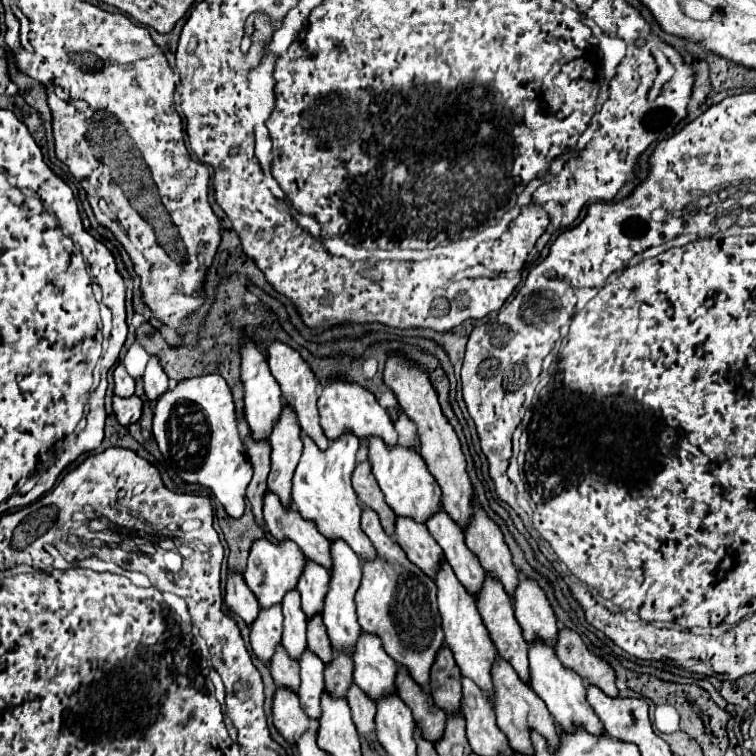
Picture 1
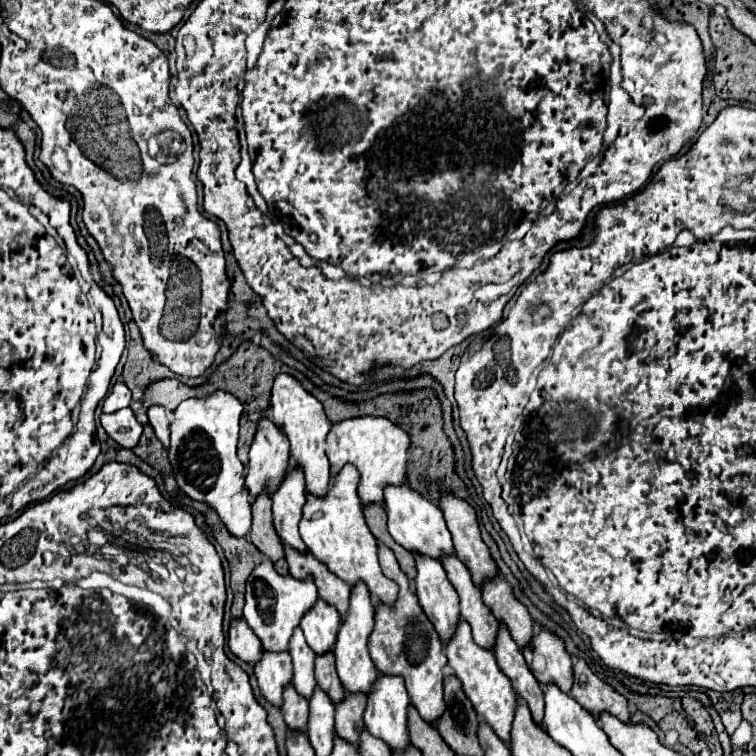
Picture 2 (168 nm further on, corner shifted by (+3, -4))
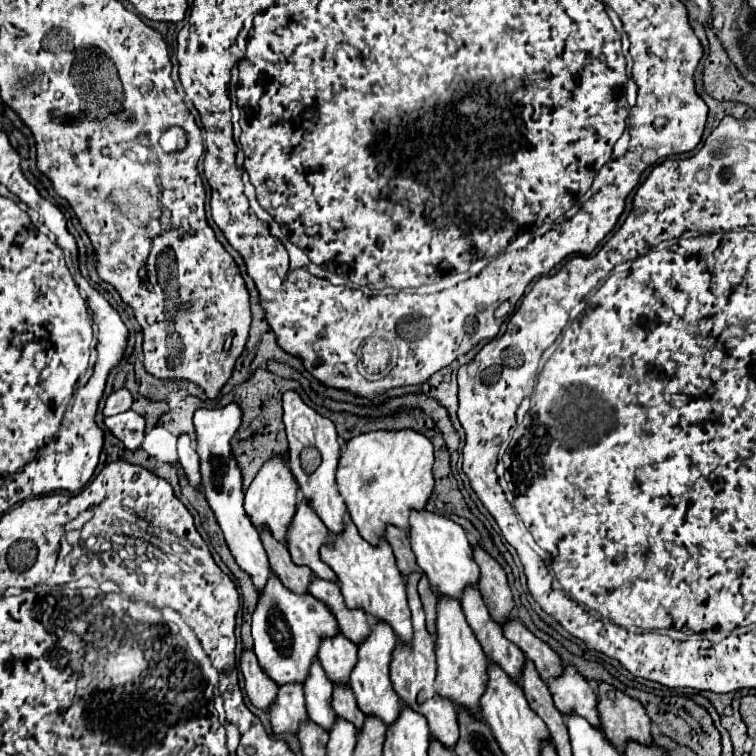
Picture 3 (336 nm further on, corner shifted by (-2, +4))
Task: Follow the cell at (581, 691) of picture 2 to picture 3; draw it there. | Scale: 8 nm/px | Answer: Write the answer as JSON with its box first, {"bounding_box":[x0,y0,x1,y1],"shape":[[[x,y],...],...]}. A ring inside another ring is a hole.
{"bounding_box":[596,681,652,749],"shape":[[[606,681],[596,683],[596,695],[600,727],[618,749],[622,749],[626,739],[638,739],[642,743],[652,741],[650,717],[646,715],[640,701],[628,697]]]}

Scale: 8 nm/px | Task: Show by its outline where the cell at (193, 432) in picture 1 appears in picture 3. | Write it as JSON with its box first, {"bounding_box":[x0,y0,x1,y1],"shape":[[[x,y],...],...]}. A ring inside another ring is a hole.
{"bounding_box":[194,401,270,589],"shape":[[[236,401],[228,403],[222,409],[196,409],[194,411],[194,429],[196,429],[196,453],[200,457],[200,475],[202,475],[202,491],[206,495],[206,501],[210,503],[218,525],[224,533],[224,539],[238,561],[238,565],[254,579],[256,589],[262,589],[262,583],[266,583],[270,575],[268,557],[262,547],[262,541],[258,537],[258,531],[254,525],[250,525],[250,519],[242,507],[244,491],[242,491],[242,471],[238,461],[232,453],[232,437],[242,425],[242,409]]]}

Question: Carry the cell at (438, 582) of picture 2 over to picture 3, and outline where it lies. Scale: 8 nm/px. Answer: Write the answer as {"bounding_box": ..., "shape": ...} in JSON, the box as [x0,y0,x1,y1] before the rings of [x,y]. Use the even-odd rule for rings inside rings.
{"bounding_box":[434,595,486,715],"shape":[[[436,595],[436,663],[438,663],[438,675],[434,689],[442,695],[452,699],[452,703],[460,707],[468,707],[472,713],[480,715],[480,695],[486,687],[486,655],[468,625],[464,611],[456,599],[450,599],[448,595]]]}

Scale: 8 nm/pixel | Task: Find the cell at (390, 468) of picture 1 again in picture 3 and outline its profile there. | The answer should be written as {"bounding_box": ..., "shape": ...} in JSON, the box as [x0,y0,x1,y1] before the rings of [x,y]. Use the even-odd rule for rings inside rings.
{"bounding_box":[408,509,480,599],"shape":[[[428,509],[410,511],[408,539],[410,539],[412,551],[416,555],[416,561],[422,567],[422,571],[428,575],[434,591],[460,599],[466,585],[478,583],[480,571],[478,571],[478,565],[474,563],[472,547],[466,539],[464,529],[458,523],[454,523],[452,519],[448,519],[440,513],[428,511]]]}

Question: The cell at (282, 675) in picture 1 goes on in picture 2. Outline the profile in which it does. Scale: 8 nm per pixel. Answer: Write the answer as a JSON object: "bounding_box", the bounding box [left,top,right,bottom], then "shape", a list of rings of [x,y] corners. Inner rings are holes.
{"bounding_box":[283,685,309,733],"shape":[[[289,685],[283,693],[283,715],[285,723],[293,733],[307,733],[307,719],[309,719],[309,703],[301,697],[293,685]]]}

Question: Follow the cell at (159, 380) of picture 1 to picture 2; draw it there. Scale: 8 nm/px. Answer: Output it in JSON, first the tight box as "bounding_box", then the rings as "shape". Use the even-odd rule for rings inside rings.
{"bounding_box":[147,405,169,449],"shape":[[[153,405],[147,411],[147,417],[149,417],[149,423],[151,423],[157,439],[163,443],[165,449],[169,449],[169,419],[167,419],[165,409],[159,405]]]}

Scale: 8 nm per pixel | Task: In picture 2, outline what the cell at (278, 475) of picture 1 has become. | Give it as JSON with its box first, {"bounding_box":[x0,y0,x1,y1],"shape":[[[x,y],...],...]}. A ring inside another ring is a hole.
{"bounding_box":[271,467,307,551],"shape":[[[291,467],[287,471],[285,481],[273,493],[271,501],[273,501],[273,523],[279,539],[297,551],[307,551],[297,531],[297,525],[301,521],[301,507],[305,505],[305,479],[297,467]]]}

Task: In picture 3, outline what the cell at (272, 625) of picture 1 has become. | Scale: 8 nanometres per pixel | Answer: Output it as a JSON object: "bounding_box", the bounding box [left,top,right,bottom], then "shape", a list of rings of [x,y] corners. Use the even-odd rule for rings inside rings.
{"bounding_box":[268,683,306,735],"shape":[[[284,683],[278,687],[276,699],[268,707],[270,723],[276,735],[298,731],[298,723],[306,717],[304,691],[300,683]]]}

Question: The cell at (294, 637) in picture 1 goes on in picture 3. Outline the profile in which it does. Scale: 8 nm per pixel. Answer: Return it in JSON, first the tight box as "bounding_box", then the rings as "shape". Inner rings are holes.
{"bounding_box":[304,657,336,729],"shape":[[[314,657],[308,677],[304,681],[304,695],[306,695],[306,709],[308,717],[314,719],[314,723],[322,725],[324,729],[330,729],[330,723],[334,723],[336,713],[330,707],[332,701],[332,681],[326,677],[320,659]]]}

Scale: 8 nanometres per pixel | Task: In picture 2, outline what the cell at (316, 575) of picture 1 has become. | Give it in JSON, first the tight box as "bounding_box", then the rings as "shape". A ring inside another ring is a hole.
{"bounding_box":[301,599,341,655],"shape":[[[319,599],[315,607],[305,613],[301,621],[301,629],[305,633],[309,647],[315,651],[315,655],[325,655],[333,651],[339,625],[341,625],[341,617],[337,609],[327,605],[323,599]]]}

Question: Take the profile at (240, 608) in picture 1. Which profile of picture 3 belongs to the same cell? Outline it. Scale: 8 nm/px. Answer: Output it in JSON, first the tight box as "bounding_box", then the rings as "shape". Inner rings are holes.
{"bounding_box":[240,649,278,709],"shape":[[[252,649],[242,651],[240,669],[242,669],[244,681],[246,681],[246,693],[248,693],[250,701],[256,707],[266,709],[270,705],[270,699],[274,699],[278,687],[274,685],[270,675],[266,675],[266,669],[260,665],[260,661]]]}

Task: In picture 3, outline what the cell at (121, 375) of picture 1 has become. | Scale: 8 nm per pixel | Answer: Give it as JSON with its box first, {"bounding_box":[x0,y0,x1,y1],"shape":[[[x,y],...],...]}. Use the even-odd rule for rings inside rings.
{"bounding_box":[104,389,132,417],"shape":[[[118,389],[114,391],[108,399],[106,399],[106,405],[104,405],[104,415],[110,417],[110,415],[116,415],[116,413],[122,413],[122,411],[128,411],[132,407],[132,393],[128,389]]]}

